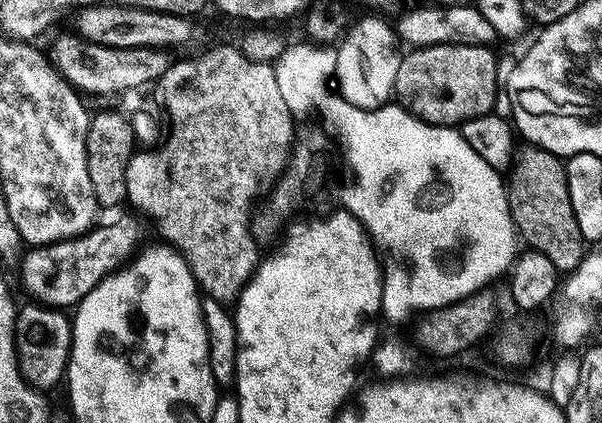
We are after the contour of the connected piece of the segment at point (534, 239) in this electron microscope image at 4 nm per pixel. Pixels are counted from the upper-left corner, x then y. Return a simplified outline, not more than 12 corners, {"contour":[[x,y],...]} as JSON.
{"contour":[[514,150],[505,184],[516,234],[553,267],[585,256],[564,158]]}

